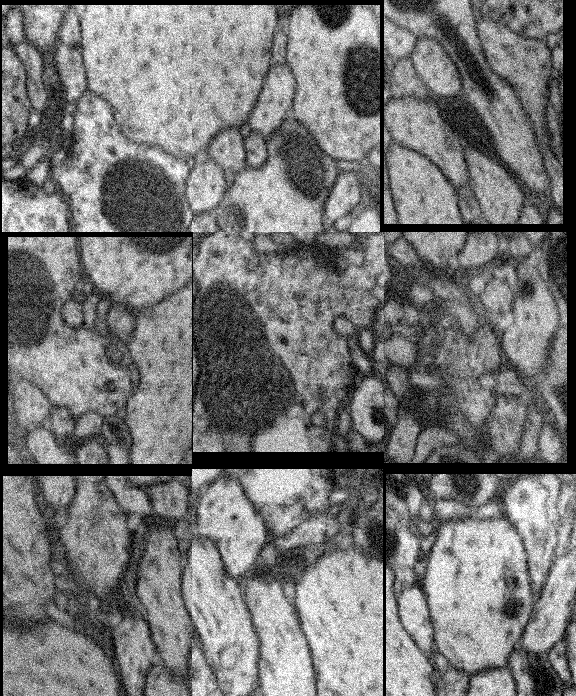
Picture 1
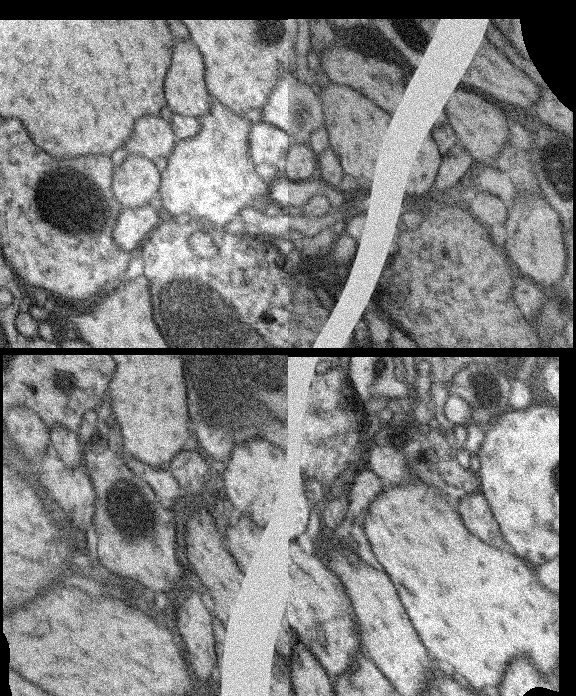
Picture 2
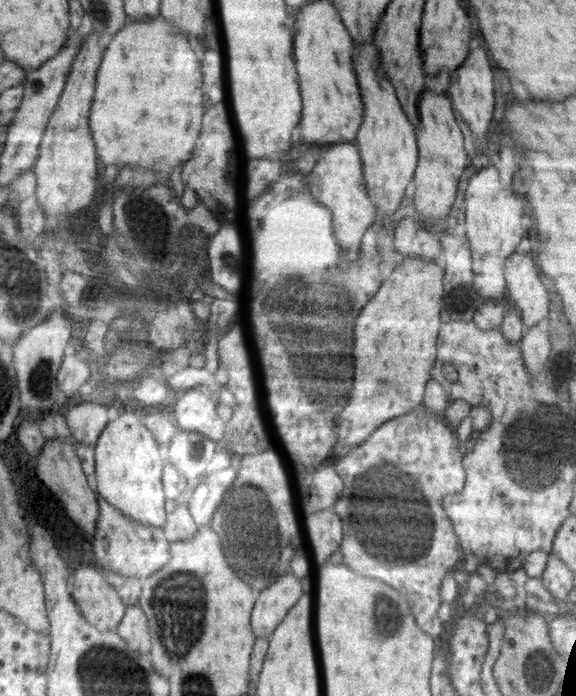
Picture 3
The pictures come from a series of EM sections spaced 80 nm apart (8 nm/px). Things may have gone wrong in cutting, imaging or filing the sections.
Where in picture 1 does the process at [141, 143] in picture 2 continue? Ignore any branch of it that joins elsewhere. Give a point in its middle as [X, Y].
[229, 149]

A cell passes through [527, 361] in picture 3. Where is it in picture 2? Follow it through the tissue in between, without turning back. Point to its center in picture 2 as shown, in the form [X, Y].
[28, 431]

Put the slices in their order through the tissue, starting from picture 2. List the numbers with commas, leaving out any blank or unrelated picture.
2, 1, 3

